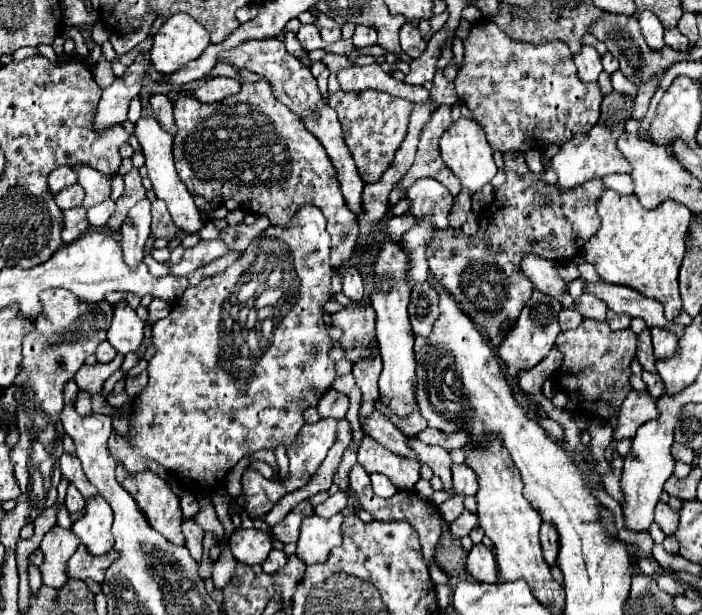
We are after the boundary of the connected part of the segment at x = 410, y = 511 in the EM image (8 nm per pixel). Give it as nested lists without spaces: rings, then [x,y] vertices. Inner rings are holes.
[[[353,466],[351,474],[349,474],[349,488],[351,492],[357,494],[359,498],[359,504],[363,510],[367,510],[375,520],[383,520],[383,522],[397,522],[397,520],[405,520],[409,522],[415,532],[419,534],[419,540],[421,540],[421,546],[423,546],[423,556],[425,556],[425,562],[429,564],[433,554],[435,554],[435,546],[439,542],[439,536],[441,536],[441,516],[439,516],[439,510],[427,502],[427,500],[421,500],[413,490],[399,490],[395,496],[391,496],[389,500],[383,500],[379,496],[373,494],[371,490],[371,482],[369,482],[369,474],[363,470],[363,466]]]

